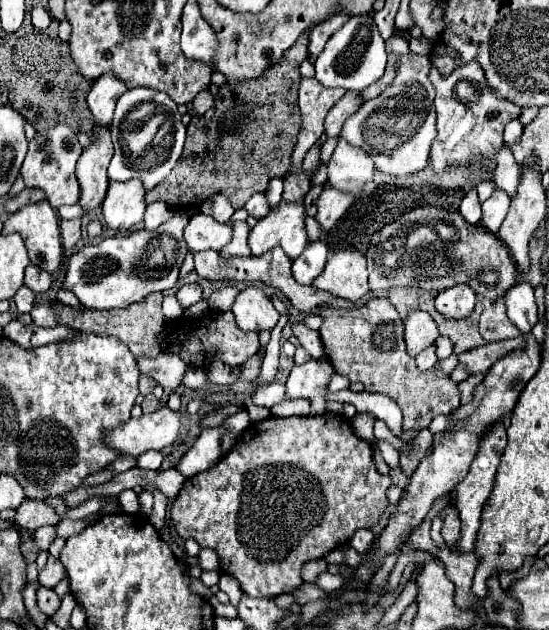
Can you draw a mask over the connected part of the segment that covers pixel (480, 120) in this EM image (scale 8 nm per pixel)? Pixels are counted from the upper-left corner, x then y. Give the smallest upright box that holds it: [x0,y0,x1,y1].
[429,60,521,174]

